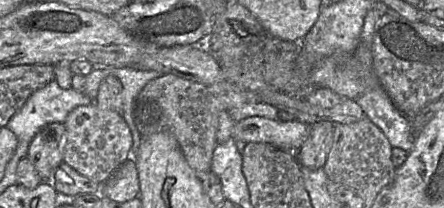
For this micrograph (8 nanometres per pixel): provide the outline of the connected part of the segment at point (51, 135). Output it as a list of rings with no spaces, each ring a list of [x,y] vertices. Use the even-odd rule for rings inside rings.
[[[63,123],[44,126],[32,139],[26,158],[33,164],[42,181],[47,181],[52,170],[63,162],[64,147]]]

